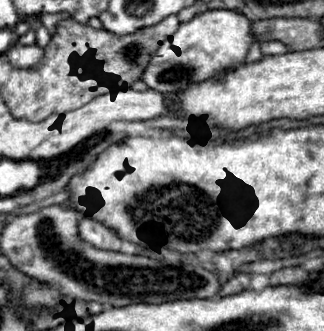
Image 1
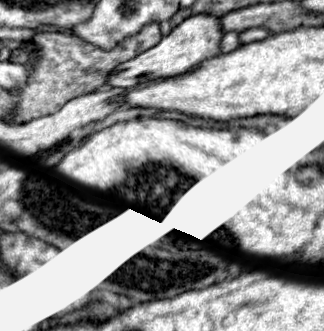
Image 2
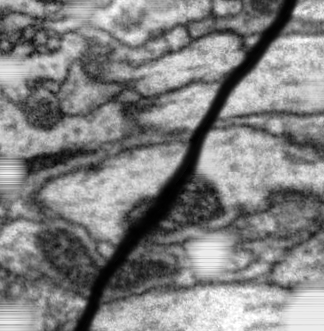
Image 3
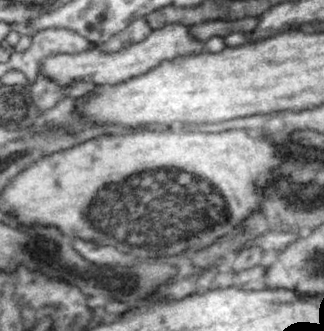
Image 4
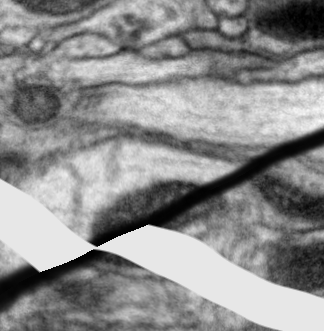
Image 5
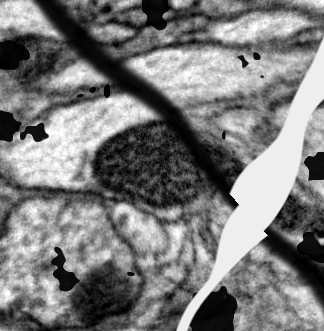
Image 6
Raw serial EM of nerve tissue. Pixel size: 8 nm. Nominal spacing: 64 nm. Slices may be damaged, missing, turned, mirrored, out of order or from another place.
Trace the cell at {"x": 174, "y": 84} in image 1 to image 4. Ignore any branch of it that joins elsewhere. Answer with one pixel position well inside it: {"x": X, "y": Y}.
{"x": 172, "y": 41}

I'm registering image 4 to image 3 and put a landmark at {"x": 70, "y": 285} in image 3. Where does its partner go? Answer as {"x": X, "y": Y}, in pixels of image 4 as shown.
{"x": 47, "y": 281}

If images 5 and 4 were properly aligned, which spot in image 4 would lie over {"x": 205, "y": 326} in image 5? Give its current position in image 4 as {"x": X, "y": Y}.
{"x": 220, "y": 290}

